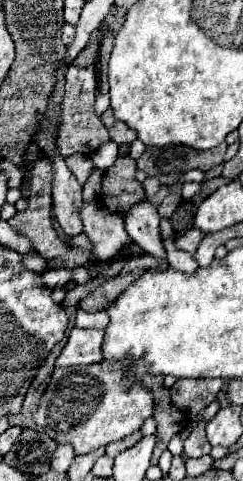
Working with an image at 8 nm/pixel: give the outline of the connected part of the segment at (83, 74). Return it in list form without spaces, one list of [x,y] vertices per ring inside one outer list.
[[[67,67],[67,85],[65,95],[61,103],[61,125],[59,125],[59,137],[57,145],[61,149],[61,155],[73,155],[73,153],[95,153],[97,147],[105,141],[109,141],[107,127],[103,125],[101,117],[95,113],[95,95],[97,95],[97,81],[95,81],[95,67]]]

